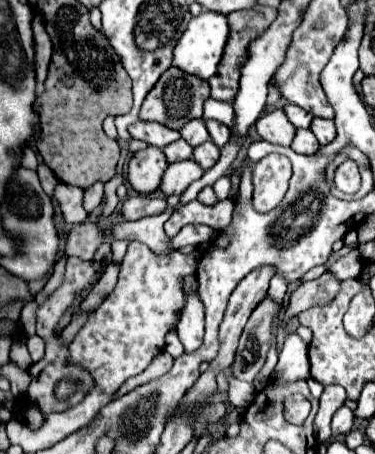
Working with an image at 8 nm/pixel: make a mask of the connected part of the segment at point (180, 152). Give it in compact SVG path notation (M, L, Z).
M177 139L173 143L169 143L163 153L167 155L167 161L173 163L173 161L181 161L181 159L191 159L193 157L193 147L187 145L185 139Z

